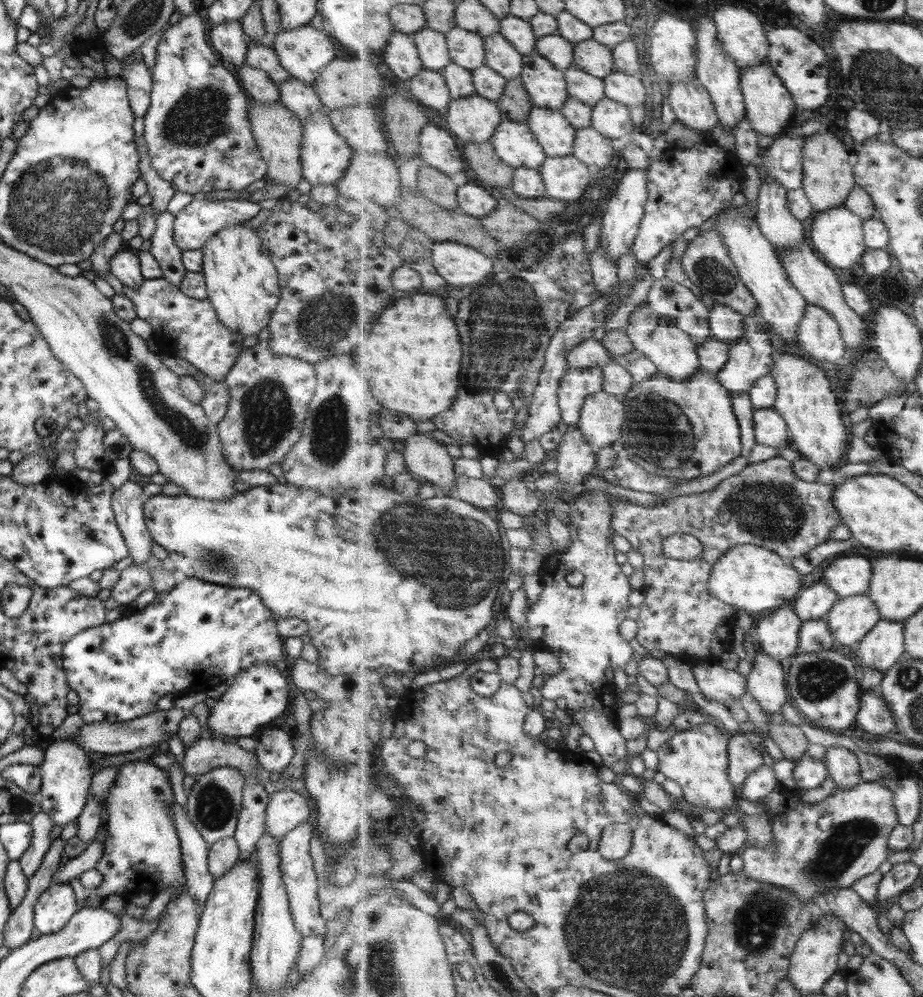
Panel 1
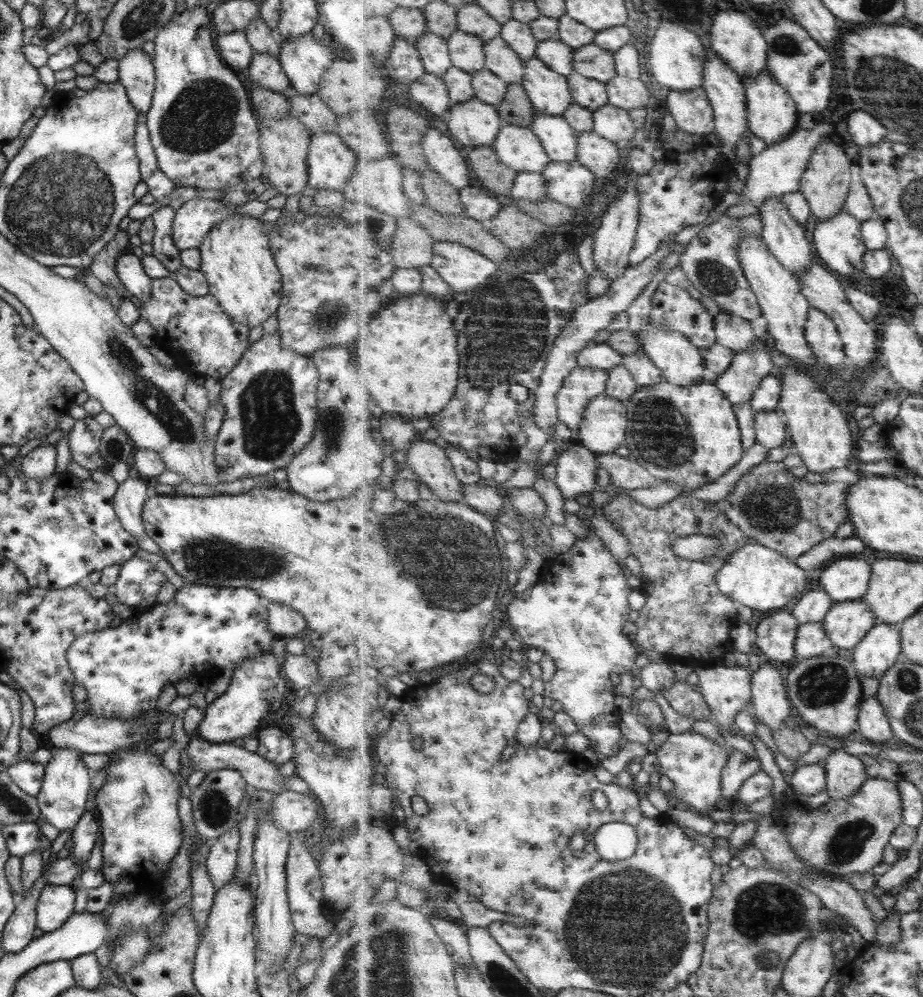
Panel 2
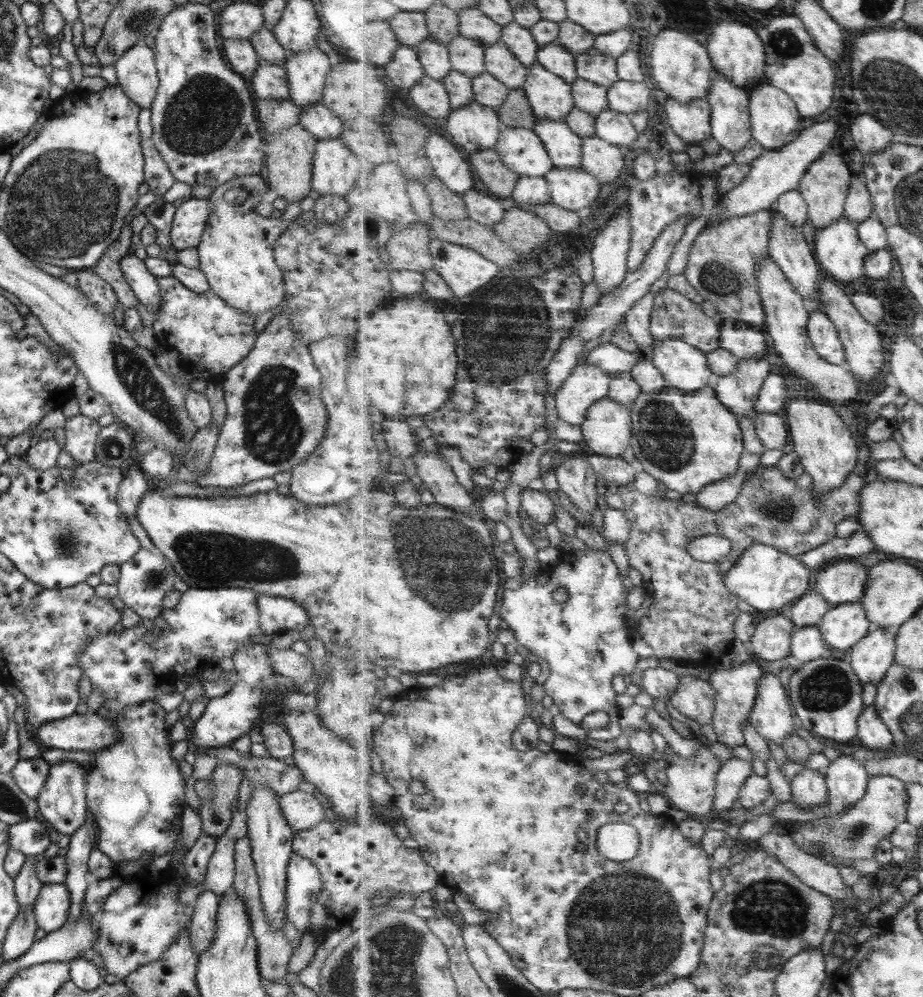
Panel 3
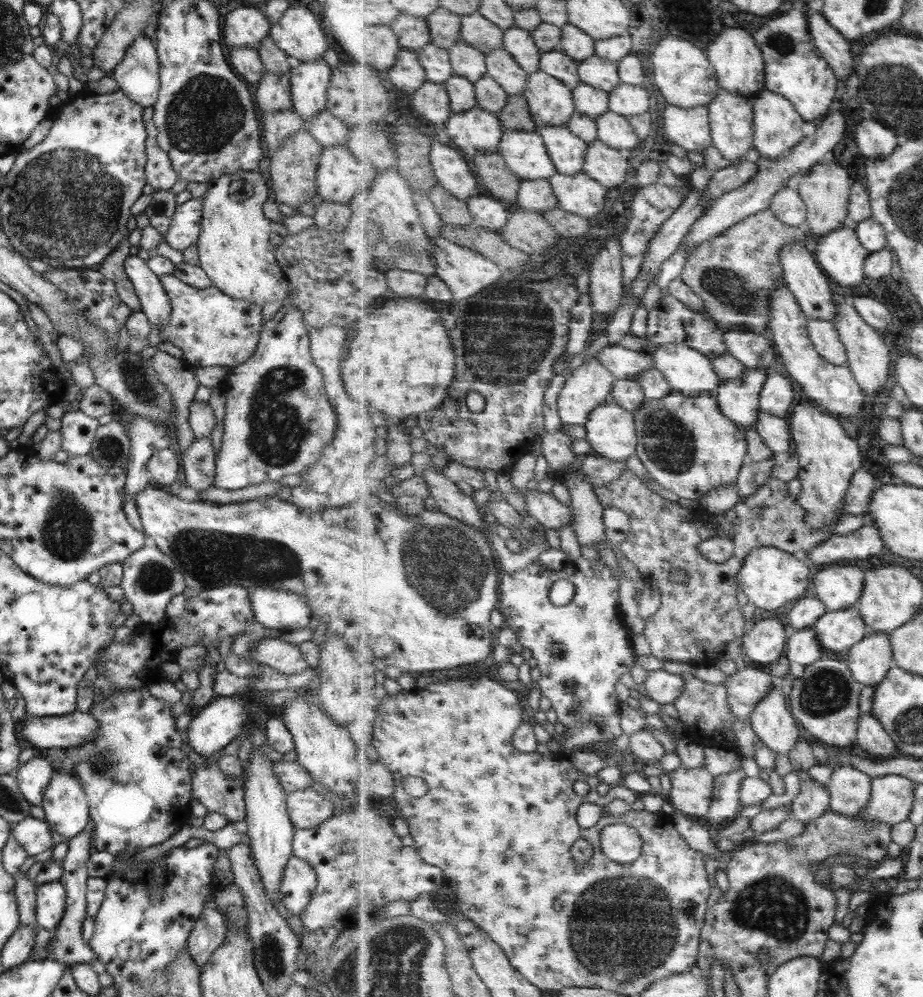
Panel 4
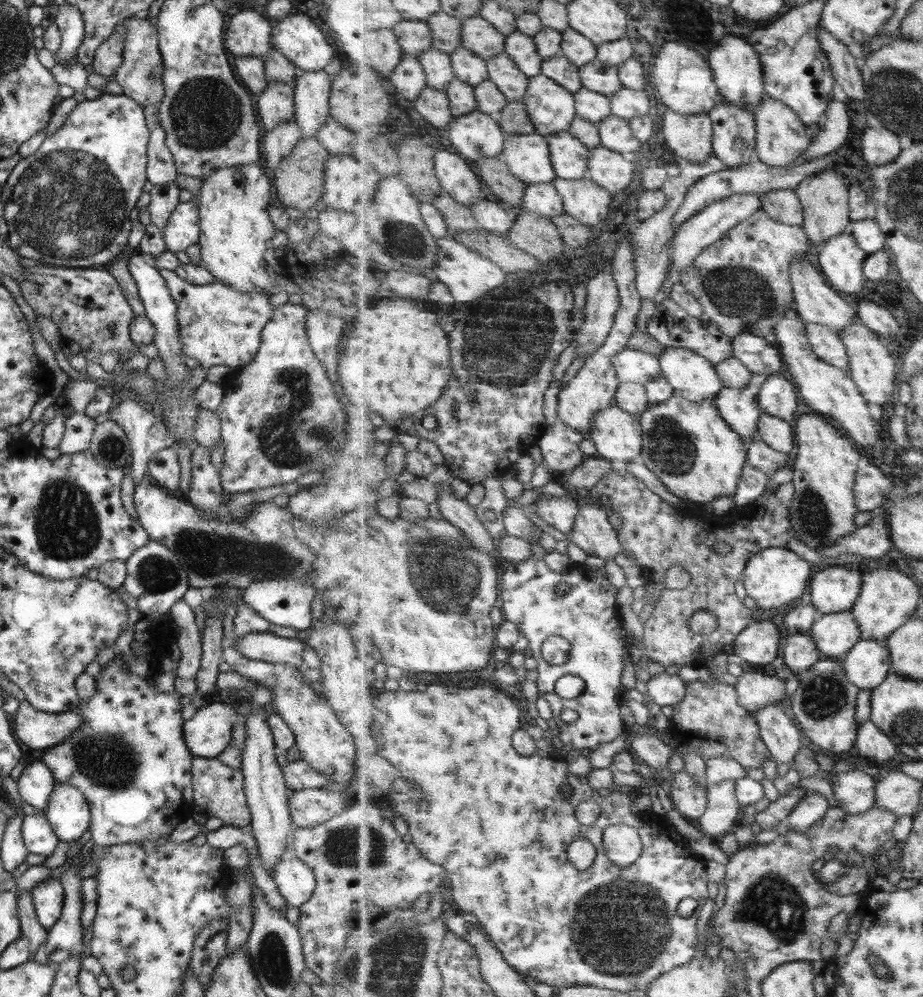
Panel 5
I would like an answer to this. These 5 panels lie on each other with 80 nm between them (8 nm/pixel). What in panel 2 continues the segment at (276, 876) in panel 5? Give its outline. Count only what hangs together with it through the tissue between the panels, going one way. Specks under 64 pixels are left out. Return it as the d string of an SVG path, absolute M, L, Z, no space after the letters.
M295 831L290 835L287 856L284 862L286 876L286 897L293 930L298 934L319 940L329 937L336 928L332 921L327 921L321 912L322 882L316 860L309 853L304 843L304 831Z

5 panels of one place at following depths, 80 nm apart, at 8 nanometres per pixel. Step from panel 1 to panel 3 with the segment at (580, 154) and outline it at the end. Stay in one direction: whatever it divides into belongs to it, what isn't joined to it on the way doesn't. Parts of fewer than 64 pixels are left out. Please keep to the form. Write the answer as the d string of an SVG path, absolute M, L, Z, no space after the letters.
M597 135L584 138L582 168L597 177L602 184L609 186L609 182L619 178L625 160L629 157L623 151L620 146Z

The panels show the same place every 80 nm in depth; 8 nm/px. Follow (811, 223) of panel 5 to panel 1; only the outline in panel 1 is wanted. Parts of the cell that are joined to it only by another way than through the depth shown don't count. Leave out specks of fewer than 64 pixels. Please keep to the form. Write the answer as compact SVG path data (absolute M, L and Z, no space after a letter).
M833 132L814 133L806 136L803 147L803 188L817 212L843 207L856 185L854 169L849 164L847 146Z

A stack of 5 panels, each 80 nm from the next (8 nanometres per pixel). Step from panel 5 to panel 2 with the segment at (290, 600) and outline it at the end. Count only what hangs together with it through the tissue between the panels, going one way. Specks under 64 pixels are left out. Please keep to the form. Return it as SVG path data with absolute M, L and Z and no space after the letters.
M277 602L266 604L266 623L276 638L301 635L306 625L304 618L298 612Z

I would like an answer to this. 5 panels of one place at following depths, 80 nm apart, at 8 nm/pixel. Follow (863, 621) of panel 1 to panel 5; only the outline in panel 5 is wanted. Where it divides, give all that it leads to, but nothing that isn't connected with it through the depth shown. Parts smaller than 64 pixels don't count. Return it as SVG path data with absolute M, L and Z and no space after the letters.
M852 611L821 615L809 633L824 658L845 662L849 651L862 639L860 624Z

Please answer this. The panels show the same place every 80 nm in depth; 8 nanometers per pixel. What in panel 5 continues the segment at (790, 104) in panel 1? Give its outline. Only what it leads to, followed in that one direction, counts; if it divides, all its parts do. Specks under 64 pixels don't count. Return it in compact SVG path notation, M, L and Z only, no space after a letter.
M765 96L763 102L757 107L756 118L756 153L759 160L765 164L778 167L789 167L800 156L806 153L813 142L814 135L810 133L807 125L783 101Z

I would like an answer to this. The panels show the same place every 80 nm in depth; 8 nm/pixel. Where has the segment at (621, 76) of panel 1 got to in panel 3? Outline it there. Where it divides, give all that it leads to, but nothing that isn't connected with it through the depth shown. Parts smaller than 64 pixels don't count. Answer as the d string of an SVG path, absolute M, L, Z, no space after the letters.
M619 79L608 88L609 109L623 114L652 111L653 90L647 82L638 83Z

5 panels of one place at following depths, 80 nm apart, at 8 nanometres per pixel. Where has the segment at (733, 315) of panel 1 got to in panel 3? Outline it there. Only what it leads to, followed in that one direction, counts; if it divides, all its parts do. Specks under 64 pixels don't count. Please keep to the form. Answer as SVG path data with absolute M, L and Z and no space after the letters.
M725 319L721 323L720 346L730 350L740 359L765 359L769 348L761 330L748 322Z

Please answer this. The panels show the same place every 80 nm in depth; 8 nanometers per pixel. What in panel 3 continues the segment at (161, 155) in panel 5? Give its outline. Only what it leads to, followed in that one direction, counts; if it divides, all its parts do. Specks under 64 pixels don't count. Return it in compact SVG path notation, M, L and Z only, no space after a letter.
M141 109L138 114L137 130L141 156L143 157L142 177L143 182L147 184L149 192L157 196L167 192L174 180L165 163L161 160L161 156L159 156L159 153L153 146L150 137L151 129L150 111Z

